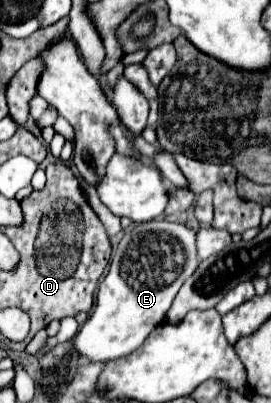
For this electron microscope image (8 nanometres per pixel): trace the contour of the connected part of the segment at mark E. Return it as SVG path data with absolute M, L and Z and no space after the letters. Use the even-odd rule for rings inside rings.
M147 221L125 233L113 253L109 273L99 285L97 307L73 337L73 349L89 363L107 363L133 353L163 323L181 285L193 275L197 261L195 231L171 221Z

